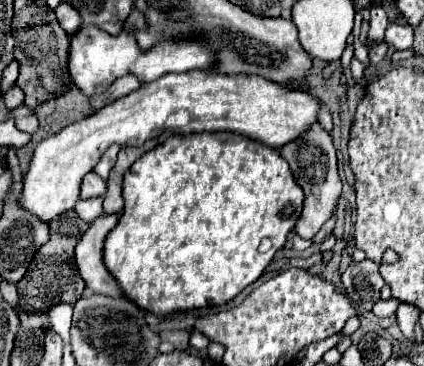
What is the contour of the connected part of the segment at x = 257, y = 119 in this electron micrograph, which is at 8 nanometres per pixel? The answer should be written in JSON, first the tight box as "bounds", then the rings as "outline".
{"bounds":[21,69,321,223],"outline":[[[203,69],[167,73],[41,141],[23,177],[21,205],[45,223],[73,209],[79,201],[81,179],[93,171],[113,143],[139,147],[167,130],[181,135],[193,131],[233,131],[279,149],[319,123],[319,109],[321,101],[309,91],[293,91],[259,75],[223,75]]]}

